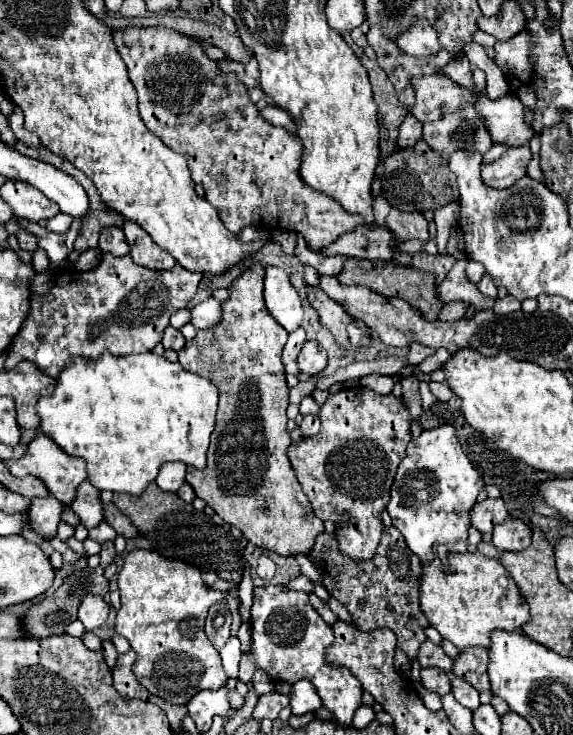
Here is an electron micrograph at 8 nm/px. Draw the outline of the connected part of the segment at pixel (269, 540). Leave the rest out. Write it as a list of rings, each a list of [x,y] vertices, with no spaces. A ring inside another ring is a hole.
[[[250,265],[234,281],[230,299],[222,303],[222,323],[198,331],[178,353],[180,365],[186,367],[186,371],[210,379],[220,391],[208,465],[202,471],[188,467],[186,481],[196,491],[196,497],[214,507],[214,511],[228,525],[236,527],[244,539],[282,557],[296,557],[312,551],[324,525],[310,511],[310,501],[286,455],[292,443],[286,429],[288,385],[282,365],[282,349],[288,331],[278,327],[266,311],[262,279],[264,265]]]

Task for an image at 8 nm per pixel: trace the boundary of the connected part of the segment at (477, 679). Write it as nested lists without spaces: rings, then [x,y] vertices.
[[[468,647],[460,653],[460,657],[454,661],[454,673],[470,683],[476,691],[490,691],[490,679],[488,679],[488,649],[484,647]]]

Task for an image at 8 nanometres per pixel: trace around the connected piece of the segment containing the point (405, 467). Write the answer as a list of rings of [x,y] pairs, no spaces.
[[[444,423],[436,429],[422,431],[418,439],[410,441],[406,457],[398,467],[386,511],[412,553],[424,563],[430,563],[434,561],[432,547],[436,547],[438,557],[446,563],[446,555],[464,553],[468,547],[470,507],[476,503],[482,489],[484,481],[464,455],[454,427]]]

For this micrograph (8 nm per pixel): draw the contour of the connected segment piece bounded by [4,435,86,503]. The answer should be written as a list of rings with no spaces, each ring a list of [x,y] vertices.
[[[38,435],[26,455],[20,461],[4,461],[10,467],[10,473],[16,477],[24,477],[24,475],[34,475],[38,479],[42,479],[46,483],[46,487],[50,489],[50,493],[60,499],[62,503],[70,503],[74,501],[74,491],[78,489],[78,485],[86,479],[86,461],[78,459],[78,457],[70,457],[66,455],[50,437],[46,435]]]

